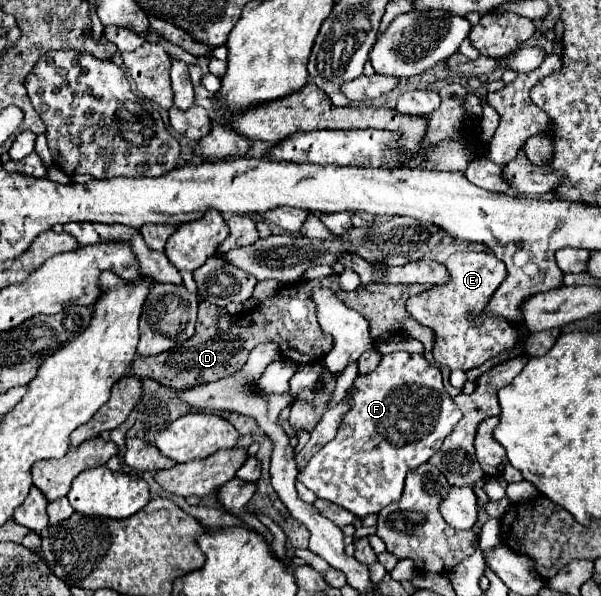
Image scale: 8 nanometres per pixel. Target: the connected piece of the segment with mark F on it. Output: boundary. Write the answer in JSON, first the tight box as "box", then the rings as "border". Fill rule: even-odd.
{"box":[297,353,461,519],"border":[[[413,353],[383,355],[379,367],[369,375],[359,375],[347,393],[351,407],[343,415],[335,439],[313,455],[313,459],[299,471],[297,479],[319,499],[327,499],[363,519],[375,511],[381,511],[385,505],[399,501],[407,471],[427,463],[429,457],[441,449],[445,437],[451,435],[453,427],[459,423],[461,411],[447,395],[441,371],[423,355]]]}

